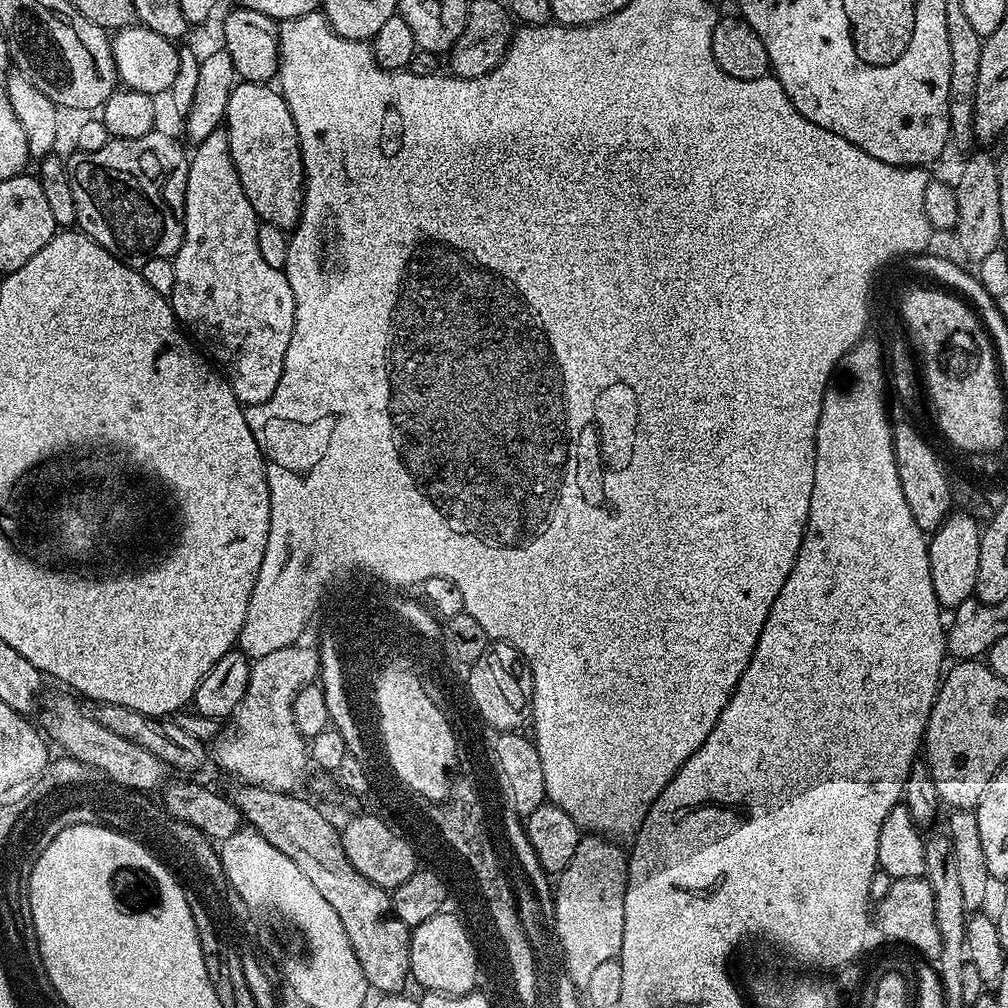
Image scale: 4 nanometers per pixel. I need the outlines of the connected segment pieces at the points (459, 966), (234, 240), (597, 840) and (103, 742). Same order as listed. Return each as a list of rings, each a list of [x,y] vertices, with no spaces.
[[[442,910],[411,929],[410,976],[428,992],[438,992],[441,996],[465,996],[466,993],[475,992],[478,988],[476,984],[476,975],[480,972],[480,964],[476,961],[478,948],[465,921],[448,911]]]
[[[218,130],[193,148],[196,149],[191,149],[186,178],[184,237],[182,246],[171,257],[174,290],[170,303],[181,325],[189,333],[196,332],[195,343],[215,361],[240,403],[245,406],[264,404],[270,394],[278,390],[278,378],[282,378],[286,350],[294,334],[294,290],[290,290],[290,282],[283,271],[266,266],[262,253],[258,251],[258,221],[242,190],[242,182],[238,182],[227,131]]]
[[[588,834],[581,839],[570,866],[559,873],[554,884],[554,936],[560,939],[560,948],[564,951],[563,971],[577,986],[590,982],[593,971],[602,962],[617,959],[622,946],[622,930],[626,918],[626,886],[628,885],[628,856],[619,843],[599,834]]]
[[[64,695],[68,696],[54,697],[52,712],[41,711],[40,720],[38,719],[43,735],[53,745],[56,743],[63,755],[72,756],[78,762],[86,762],[86,766],[102,770],[102,774],[106,774],[110,780],[118,782],[124,788],[135,788],[144,794],[151,793],[151,788],[159,789],[165,783],[166,765],[163,761],[150,754],[150,750],[142,750],[142,746],[106,730],[102,722],[98,722],[87,711],[83,712],[80,709],[81,701],[75,695]]]

